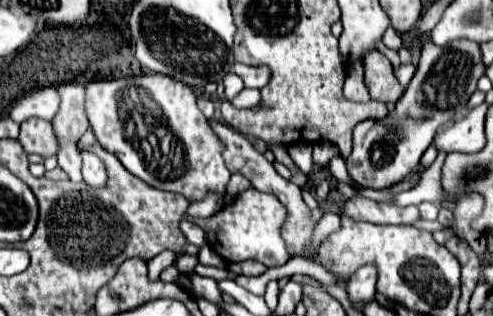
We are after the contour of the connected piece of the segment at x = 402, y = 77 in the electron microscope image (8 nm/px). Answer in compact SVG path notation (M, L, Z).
M401 65L399 69L395 69L395 77L397 77L397 81L405 87L405 85L409 85L409 81L411 81L415 70L416 67L413 67L413 65Z

